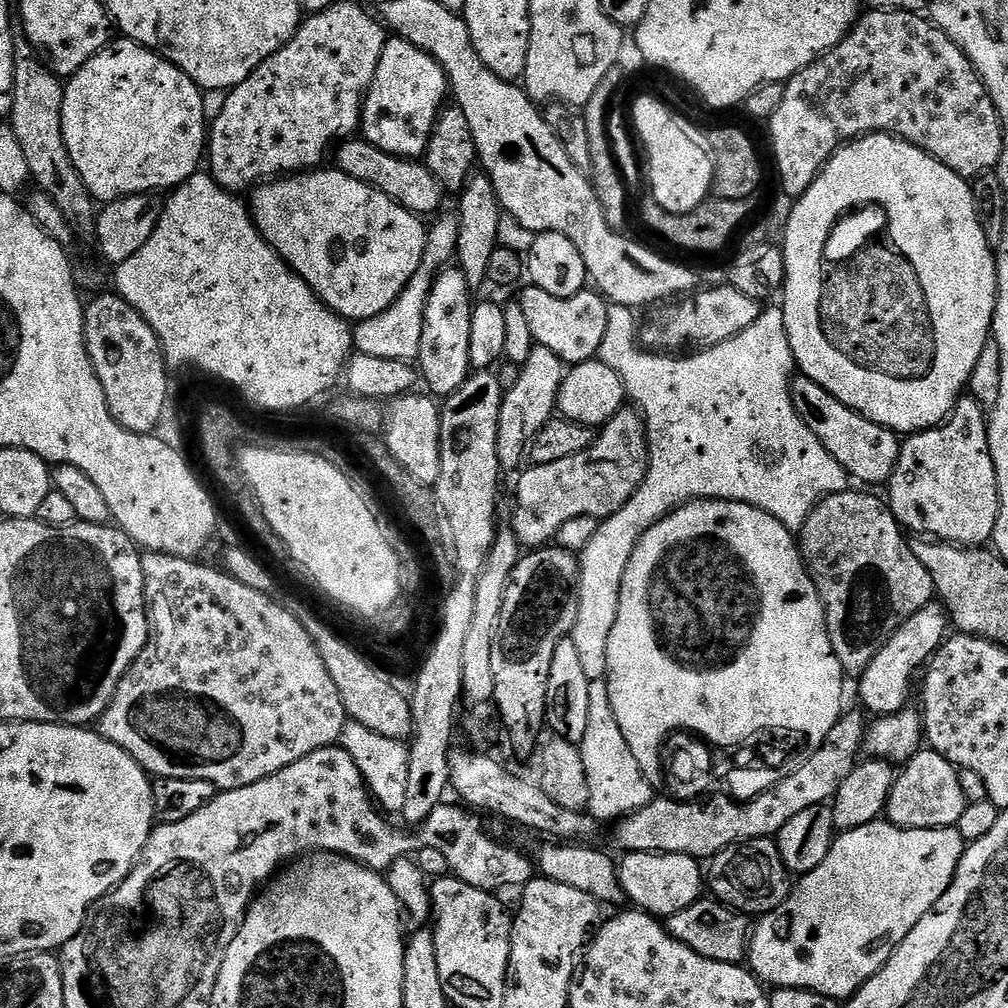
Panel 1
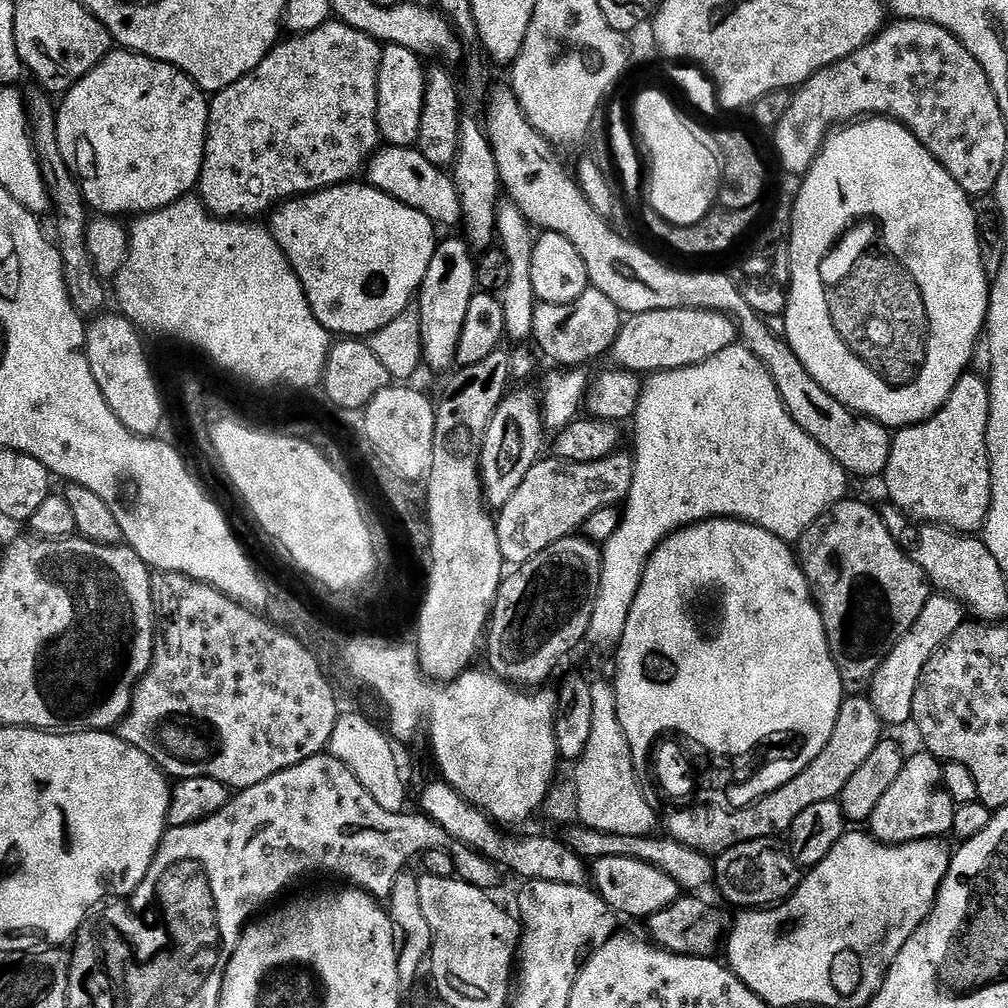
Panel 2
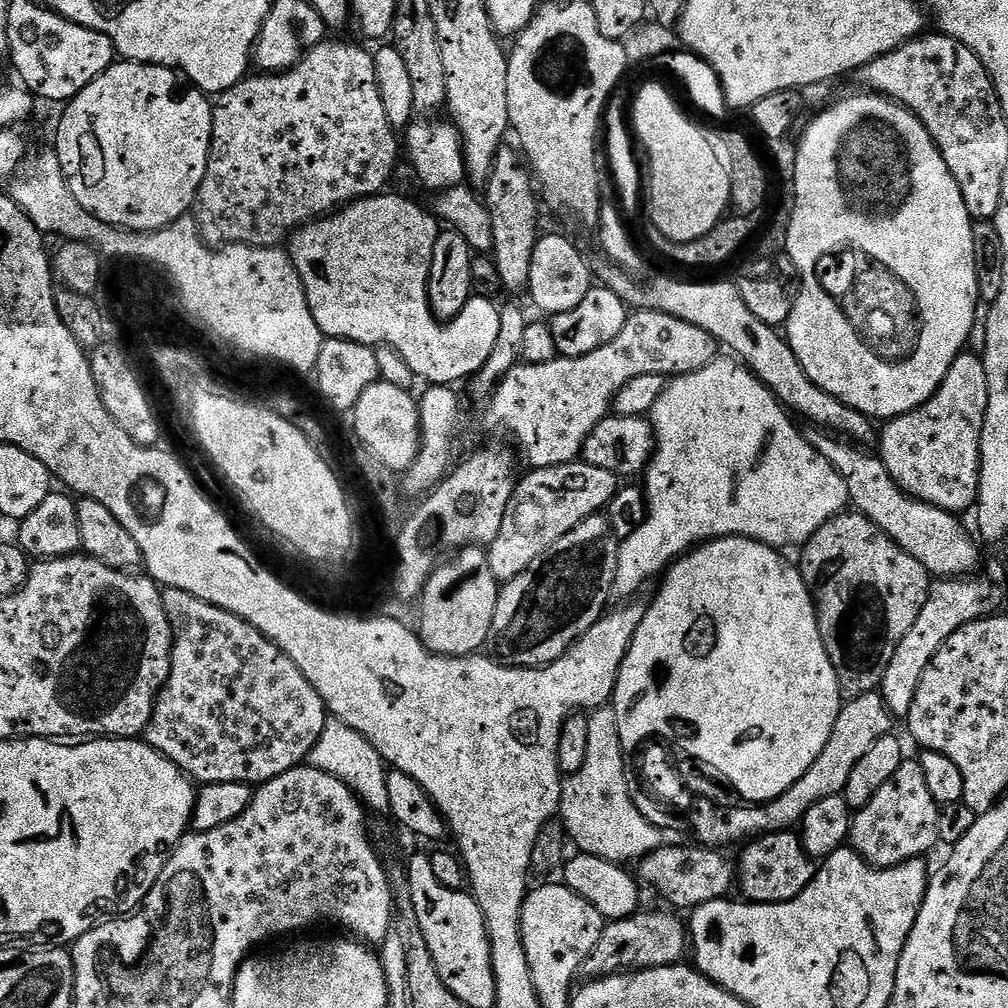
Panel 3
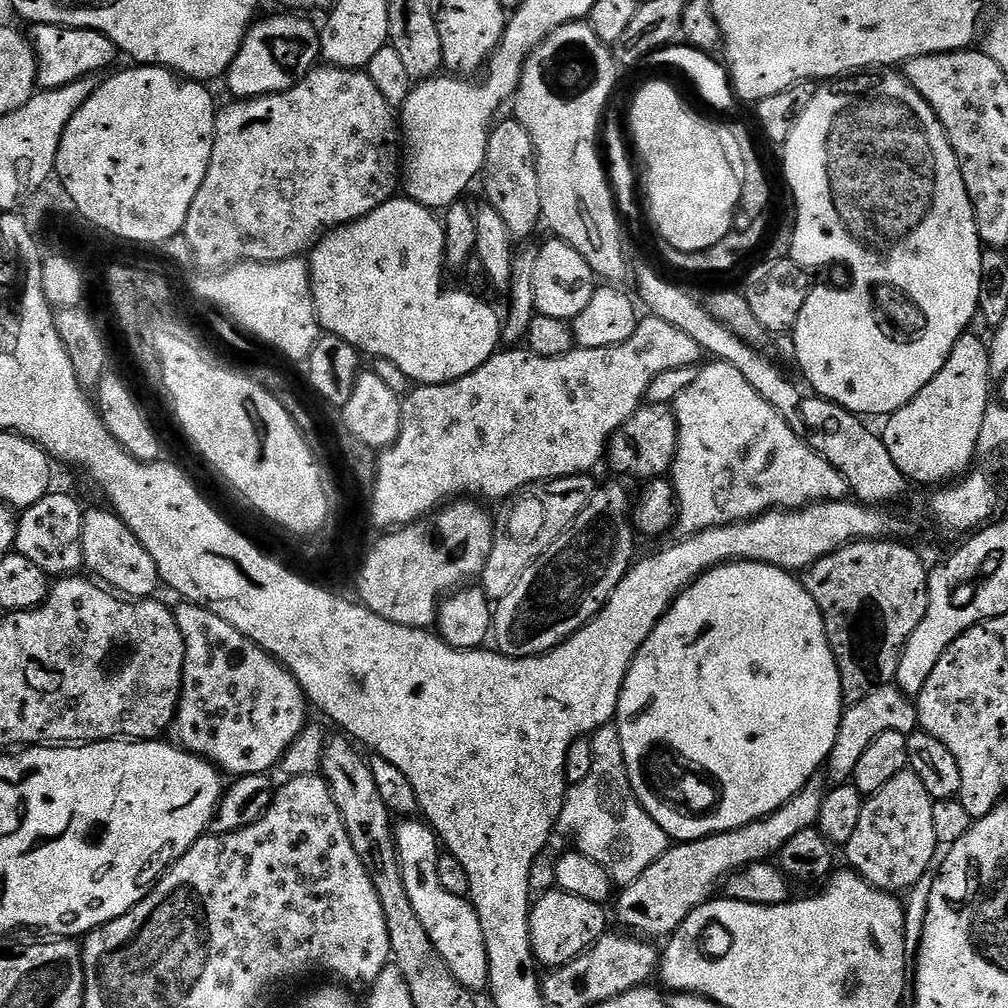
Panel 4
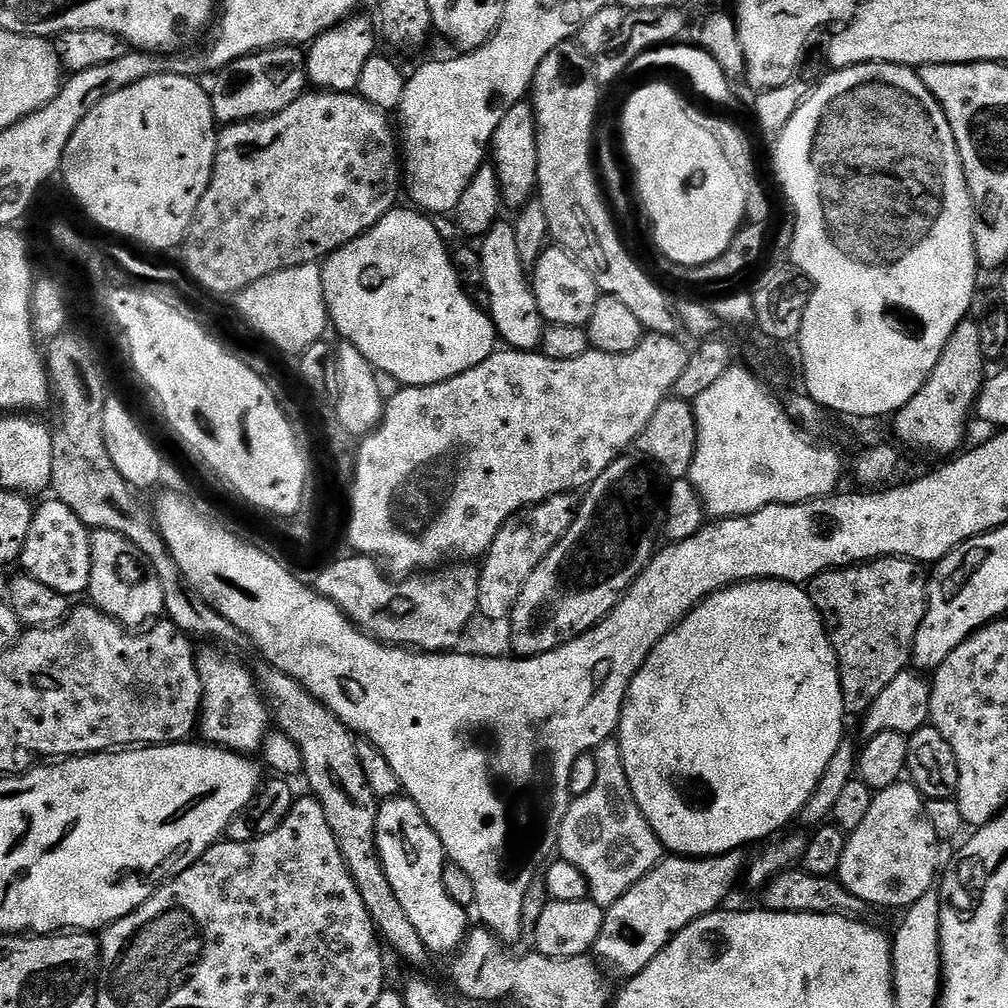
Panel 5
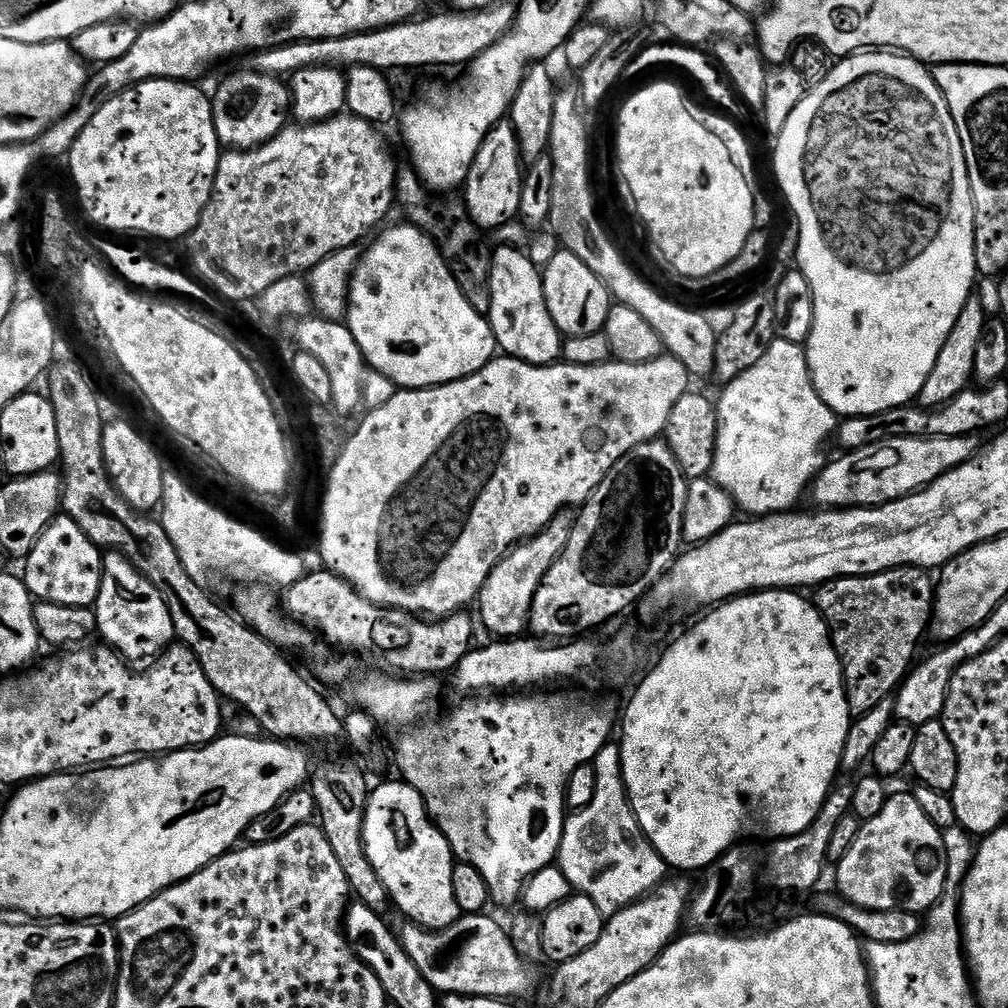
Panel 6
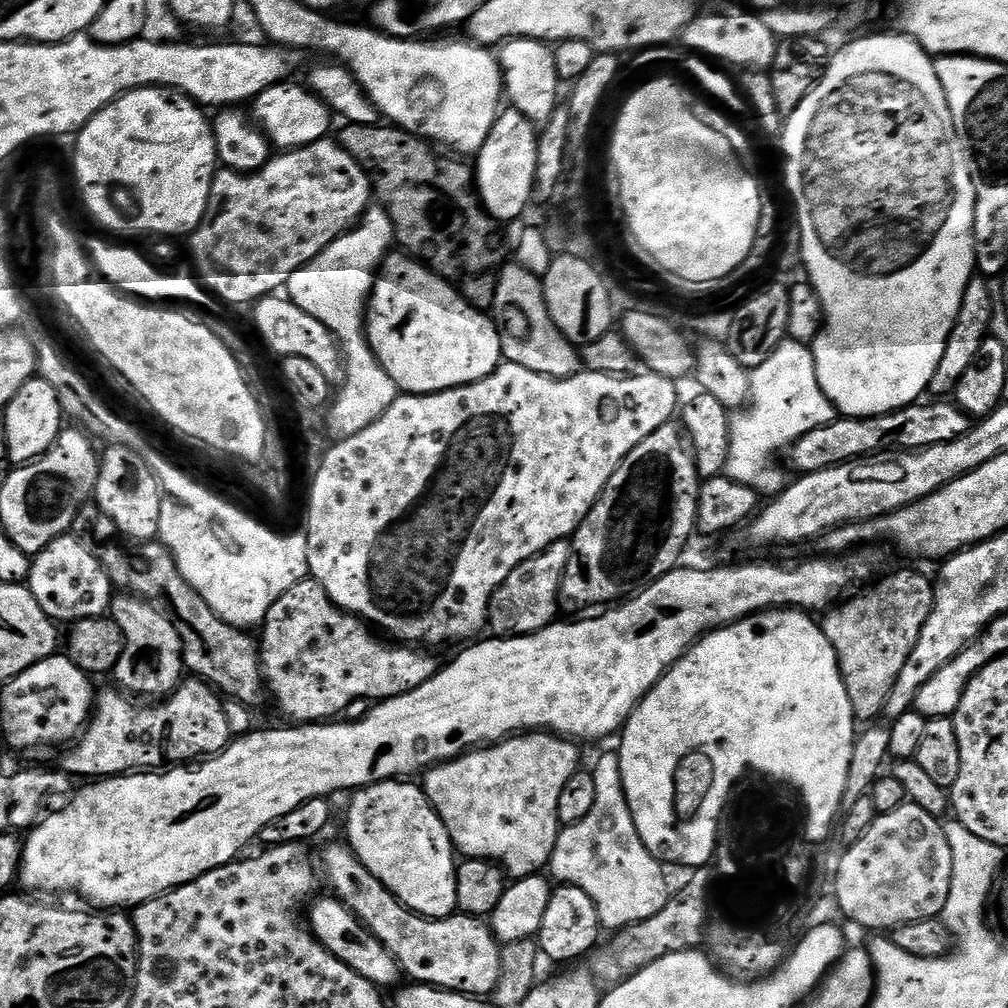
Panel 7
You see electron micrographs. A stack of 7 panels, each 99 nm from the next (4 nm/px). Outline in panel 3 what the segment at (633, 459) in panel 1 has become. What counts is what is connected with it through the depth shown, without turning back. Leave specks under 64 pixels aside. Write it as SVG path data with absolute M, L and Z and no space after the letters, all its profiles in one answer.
M573 462L554 466L553 468L537 468L527 473L529 476L519 481L510 498L510 506L506 506L506 518L502 518L502 530L498 530L498 538L487 549L490 570L494 570L494 578L498 582L507 582L518 578L538 554L546 554L558 538L570 534L574 526L578 526L586 518L603 513L608 503L618 491L618 478L610 470L598 470L598 466L590 466L583 462Z

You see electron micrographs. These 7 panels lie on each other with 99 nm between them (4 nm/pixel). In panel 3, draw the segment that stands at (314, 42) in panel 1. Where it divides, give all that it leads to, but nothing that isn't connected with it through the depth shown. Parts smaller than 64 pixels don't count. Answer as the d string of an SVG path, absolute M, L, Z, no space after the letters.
M326 38L318 46L311 48L304 59L296 63L295 68L279 74L249 75L230 90L219 93L212 109L212 153L208 159L206 178L202 178L202 186L198 190L194 205L194 216L204 239L212 246L253 244L259 248L275 248L283 245L283 240L285 243L299 228L343 208L345 204L353 204L354 201L364 200L367 196L381 195L396 172L396 163L399 162L400 156L402 160L402 144L401 141L400 144L396 141L396 136L397 129L392 127L386 118L386 109L382 107L375 55L356 44Z

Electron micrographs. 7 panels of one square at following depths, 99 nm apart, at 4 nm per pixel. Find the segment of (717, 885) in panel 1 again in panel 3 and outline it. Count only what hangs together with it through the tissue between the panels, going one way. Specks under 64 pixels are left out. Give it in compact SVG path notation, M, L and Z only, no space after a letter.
M795 831L769 832L753 839L738 859L738 892L745 901L754 904L781 904L798 898L816 876L817 861L808 855Z

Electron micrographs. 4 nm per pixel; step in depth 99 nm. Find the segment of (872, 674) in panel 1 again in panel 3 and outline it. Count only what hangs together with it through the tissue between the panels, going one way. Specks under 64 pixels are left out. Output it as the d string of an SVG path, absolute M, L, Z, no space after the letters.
M992 564L988 568L985 576L973 574L967 578L944 578L939 582L933 583L931 590L928 591L926 606L922 606L922 614L918 614L918 622L910 626L910 634L902 638L898 650L894 650L894 658L890 658L890 666L886 666L886 674L882 678L878 689L881 696L884 697L886 706L892 711L893 717L907 717L910 706L914 706L914 694L918 694L918 682L922 682L922 674L926 666L938 654L938 650L962 626L966 626L975 620L983 620L985 616L995 613L996 608L1004 600L1004 572L998 565Z

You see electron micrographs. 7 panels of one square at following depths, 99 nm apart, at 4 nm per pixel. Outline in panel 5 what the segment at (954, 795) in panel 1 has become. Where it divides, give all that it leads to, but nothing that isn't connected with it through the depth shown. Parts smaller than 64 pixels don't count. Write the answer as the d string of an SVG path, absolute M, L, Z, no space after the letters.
M910 782L886 786L886 790L873 795L869 813L858 826L858 830L847 833L846 850L842 850L838 879L842 886L846 886L846 890L850 890L850 894L854 894L854 898L862 898L862 902L866 902L873 909L907 910L927 892L933 891L942 868L942 863L940 864L942 841L934 834L930 818L926 818L925 803L924 797Z

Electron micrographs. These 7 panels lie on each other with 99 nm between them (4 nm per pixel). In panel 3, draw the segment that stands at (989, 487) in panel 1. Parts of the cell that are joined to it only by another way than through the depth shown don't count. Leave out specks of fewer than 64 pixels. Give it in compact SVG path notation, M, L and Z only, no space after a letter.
M965 350L931 399L883 425L878 455L900 489L947 512L969 511L980 498L980 439L987 405L986 366L979 355Z

